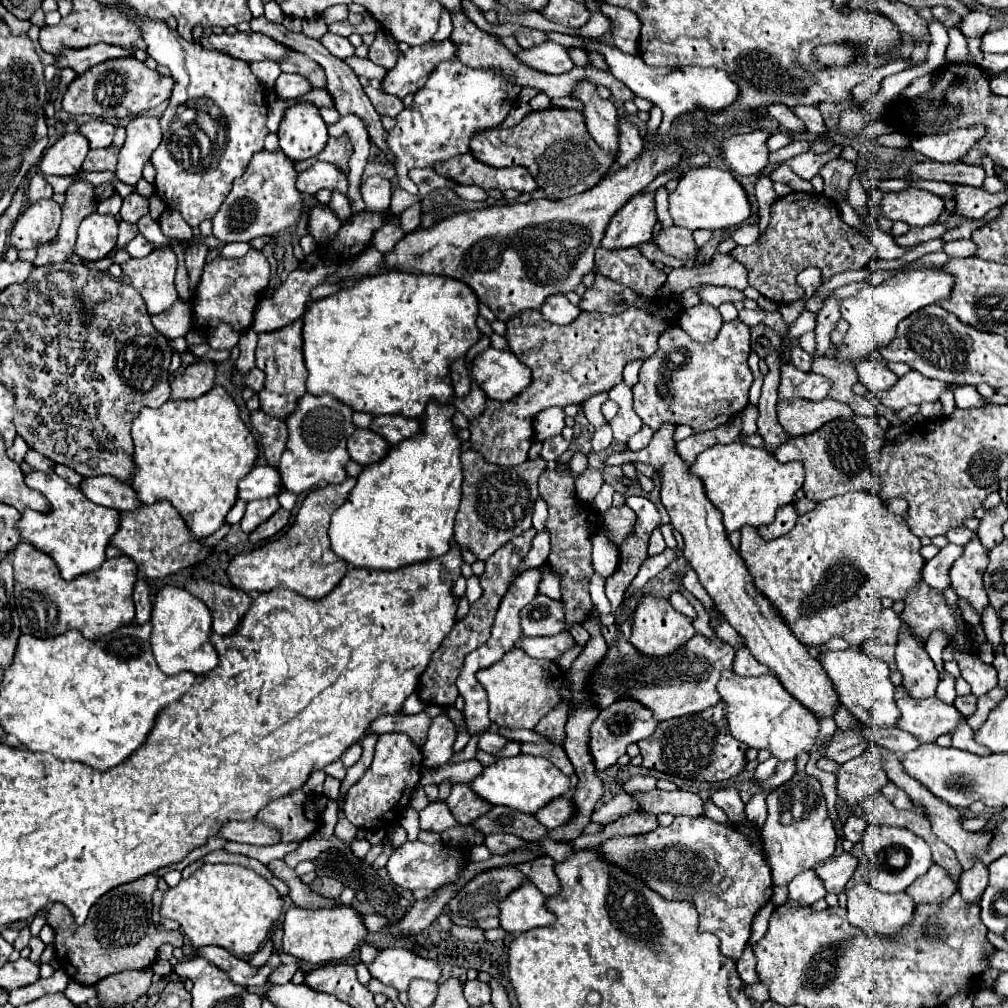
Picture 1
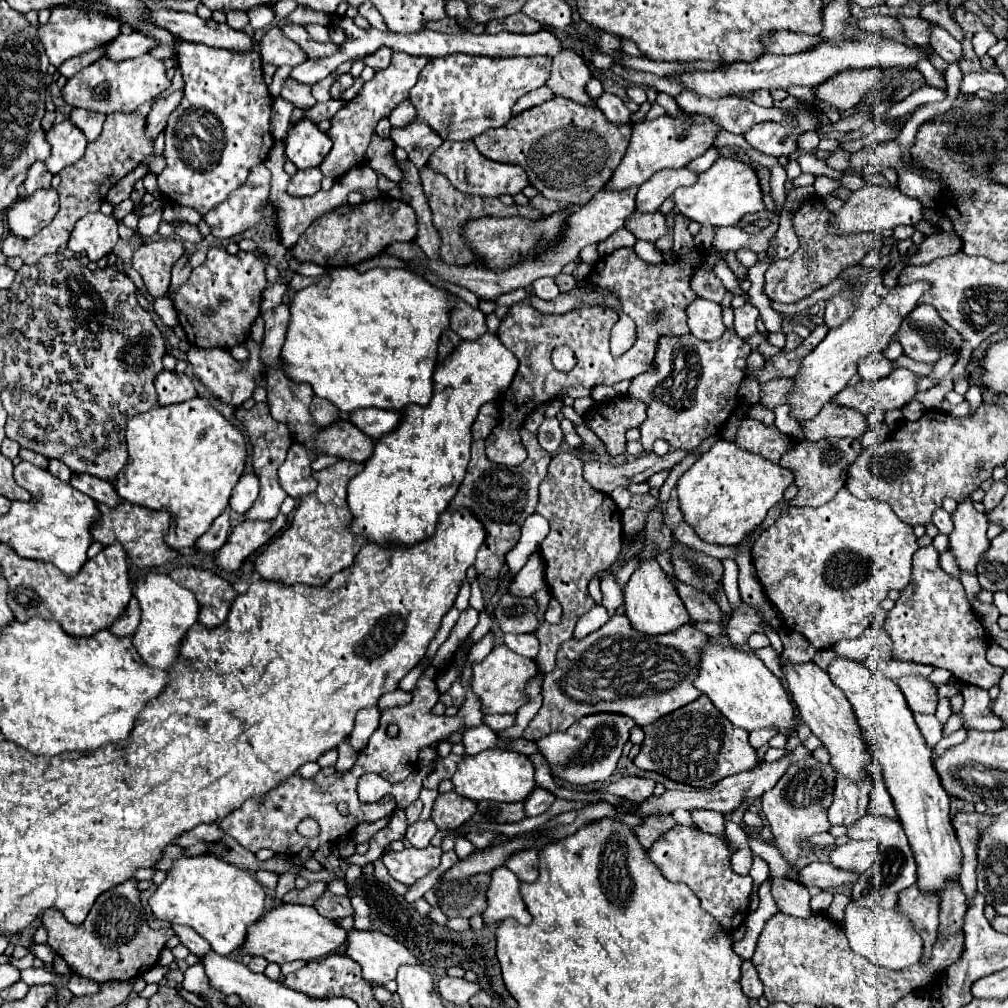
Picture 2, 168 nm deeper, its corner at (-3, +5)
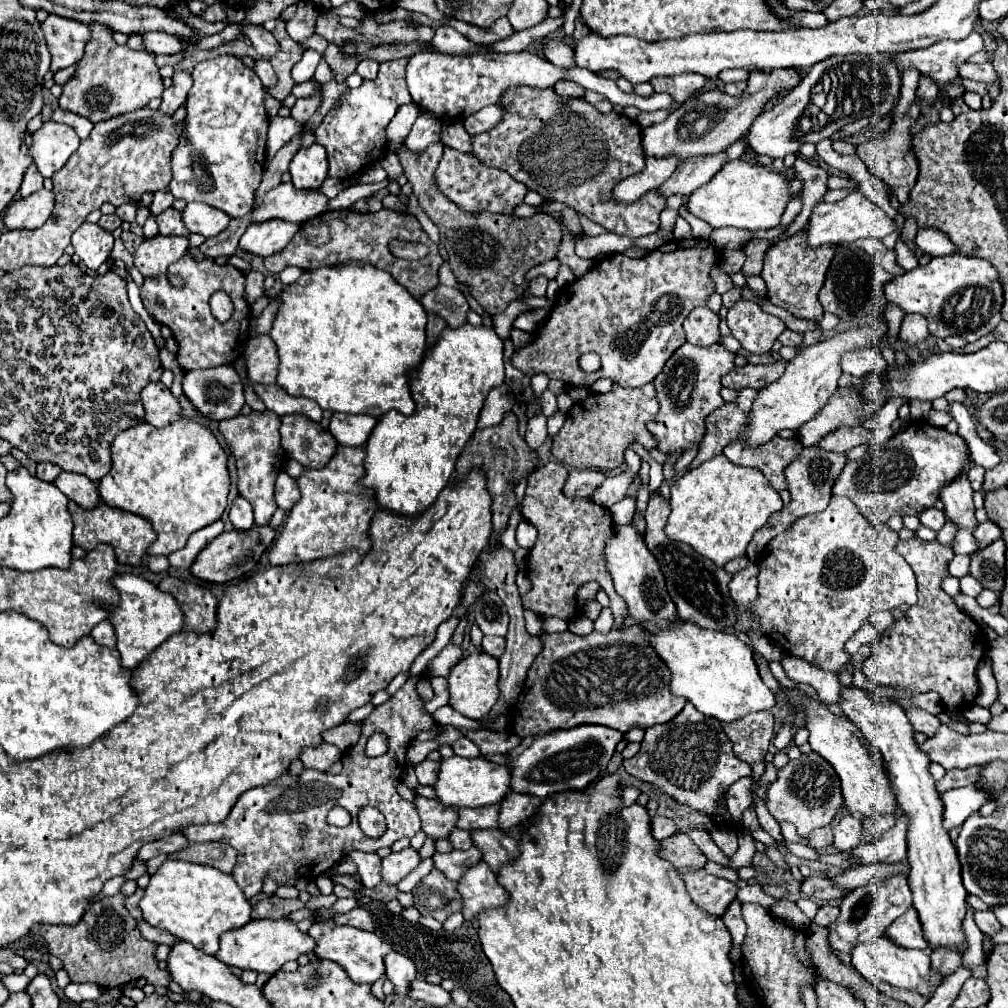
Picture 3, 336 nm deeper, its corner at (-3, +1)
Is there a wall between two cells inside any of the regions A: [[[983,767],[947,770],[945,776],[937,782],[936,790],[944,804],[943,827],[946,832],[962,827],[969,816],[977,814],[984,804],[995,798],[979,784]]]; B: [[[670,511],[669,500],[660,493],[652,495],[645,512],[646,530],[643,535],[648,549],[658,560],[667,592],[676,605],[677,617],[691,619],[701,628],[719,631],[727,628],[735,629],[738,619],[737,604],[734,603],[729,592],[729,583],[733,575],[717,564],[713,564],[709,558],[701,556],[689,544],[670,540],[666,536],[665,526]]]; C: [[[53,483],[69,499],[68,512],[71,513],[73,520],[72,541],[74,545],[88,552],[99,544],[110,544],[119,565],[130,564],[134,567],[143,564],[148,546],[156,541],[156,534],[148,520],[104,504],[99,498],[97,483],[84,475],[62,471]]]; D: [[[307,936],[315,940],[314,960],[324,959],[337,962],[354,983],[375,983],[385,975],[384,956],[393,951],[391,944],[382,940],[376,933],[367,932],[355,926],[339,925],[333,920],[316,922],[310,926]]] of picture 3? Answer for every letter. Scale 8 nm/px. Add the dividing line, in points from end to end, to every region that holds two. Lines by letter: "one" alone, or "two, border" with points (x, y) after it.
A: two, border (978, 783), (952, 787), (940, 793)
B: one
C: two, border (69, 501), (72, 500), (86, 509), (90, 509), (100, 501)
D: one

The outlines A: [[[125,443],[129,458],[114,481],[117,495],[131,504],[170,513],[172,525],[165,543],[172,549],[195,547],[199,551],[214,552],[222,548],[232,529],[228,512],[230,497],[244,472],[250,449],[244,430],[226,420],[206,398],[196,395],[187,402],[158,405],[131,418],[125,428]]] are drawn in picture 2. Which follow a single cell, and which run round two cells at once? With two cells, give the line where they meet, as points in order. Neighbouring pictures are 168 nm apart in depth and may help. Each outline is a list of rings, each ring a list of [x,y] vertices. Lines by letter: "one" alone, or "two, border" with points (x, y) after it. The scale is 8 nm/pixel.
A: two, border (227, 509), (195, 542), (195, 546)

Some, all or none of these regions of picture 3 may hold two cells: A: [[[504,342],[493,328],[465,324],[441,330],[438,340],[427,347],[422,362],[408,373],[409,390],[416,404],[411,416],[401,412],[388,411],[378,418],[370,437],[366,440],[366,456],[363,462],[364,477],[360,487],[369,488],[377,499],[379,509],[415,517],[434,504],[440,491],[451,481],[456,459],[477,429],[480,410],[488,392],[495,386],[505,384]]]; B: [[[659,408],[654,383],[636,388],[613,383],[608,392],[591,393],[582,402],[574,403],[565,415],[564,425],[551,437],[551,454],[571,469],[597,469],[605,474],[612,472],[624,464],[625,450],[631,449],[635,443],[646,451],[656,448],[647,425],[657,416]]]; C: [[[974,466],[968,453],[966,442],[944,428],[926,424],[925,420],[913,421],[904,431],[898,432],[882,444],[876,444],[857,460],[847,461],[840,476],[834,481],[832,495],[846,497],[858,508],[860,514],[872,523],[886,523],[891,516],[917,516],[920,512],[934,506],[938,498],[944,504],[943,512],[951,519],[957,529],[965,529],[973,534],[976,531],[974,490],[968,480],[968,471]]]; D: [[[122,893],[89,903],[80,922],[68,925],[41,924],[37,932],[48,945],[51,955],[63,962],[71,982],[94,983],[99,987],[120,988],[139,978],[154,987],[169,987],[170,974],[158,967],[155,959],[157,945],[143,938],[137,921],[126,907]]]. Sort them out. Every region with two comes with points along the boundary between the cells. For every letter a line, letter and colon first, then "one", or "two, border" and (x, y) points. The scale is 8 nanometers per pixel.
A: one
B: one
C: two, border (970, 460), (958, 475), (939, 490), (939, 497)
D: one

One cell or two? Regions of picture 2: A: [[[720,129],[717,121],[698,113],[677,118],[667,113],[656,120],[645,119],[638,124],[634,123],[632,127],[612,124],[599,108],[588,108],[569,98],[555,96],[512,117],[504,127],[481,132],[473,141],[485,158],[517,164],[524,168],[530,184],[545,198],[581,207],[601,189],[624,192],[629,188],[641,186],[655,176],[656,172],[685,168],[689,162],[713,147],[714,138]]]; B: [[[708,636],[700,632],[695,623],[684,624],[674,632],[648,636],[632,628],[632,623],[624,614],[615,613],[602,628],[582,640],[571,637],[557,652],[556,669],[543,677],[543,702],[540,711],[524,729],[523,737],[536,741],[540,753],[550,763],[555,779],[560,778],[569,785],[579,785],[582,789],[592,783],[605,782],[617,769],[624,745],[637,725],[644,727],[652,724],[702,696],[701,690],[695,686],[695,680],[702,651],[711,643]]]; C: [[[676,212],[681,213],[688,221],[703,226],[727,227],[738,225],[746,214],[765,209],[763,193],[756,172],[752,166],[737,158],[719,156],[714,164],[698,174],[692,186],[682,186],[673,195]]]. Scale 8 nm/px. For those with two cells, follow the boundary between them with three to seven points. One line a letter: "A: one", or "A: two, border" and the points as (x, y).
A: two, border (631, 127), (625, 153), (603, 188)
B: two, border (636, 725), (628, 715), (599, 711), (584, 715), (564, 731), (553, 731), (536, 741)
C: one

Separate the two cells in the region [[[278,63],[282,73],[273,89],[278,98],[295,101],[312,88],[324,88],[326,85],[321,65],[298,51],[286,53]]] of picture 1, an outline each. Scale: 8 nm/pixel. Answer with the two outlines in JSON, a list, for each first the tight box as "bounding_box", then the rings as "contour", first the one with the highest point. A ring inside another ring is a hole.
[{"bounding_box":[278,51,326,88],"contour":[[[298,51],[286,53],[278,63],[282,73],[302,75],[312,83],[312,88],[324,88],[326,85],[325,72],[321,65]]]},{"bounding_box":[273,73,312,101],"contour":[[[281,73],[274,83],[273,90],[278,98],[295,101],[311,89],[312,83],[302,75]]]}]

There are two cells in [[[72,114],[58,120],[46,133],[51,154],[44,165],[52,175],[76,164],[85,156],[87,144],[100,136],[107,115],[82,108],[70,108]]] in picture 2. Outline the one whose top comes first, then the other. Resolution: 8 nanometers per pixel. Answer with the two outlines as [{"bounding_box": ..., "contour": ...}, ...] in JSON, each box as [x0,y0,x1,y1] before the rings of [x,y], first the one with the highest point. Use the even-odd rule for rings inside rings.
[{"bounding_box":[67,108,107,143],"contour":[[[70,108],[69,111],[72,114],[67,114],[67,118],[84,132],[88,143],[98,139],[103,130],[107,115],[82,108]]]},{"bounding_box":[44,117,88,175],"contour":[[[64,117],[64,122],[58,120],[46,133],[46,138],[51,146],[51,154],[44,161],[44,165],[52,175],[76,164],[85,156],[88,139],[69,118]]]}]

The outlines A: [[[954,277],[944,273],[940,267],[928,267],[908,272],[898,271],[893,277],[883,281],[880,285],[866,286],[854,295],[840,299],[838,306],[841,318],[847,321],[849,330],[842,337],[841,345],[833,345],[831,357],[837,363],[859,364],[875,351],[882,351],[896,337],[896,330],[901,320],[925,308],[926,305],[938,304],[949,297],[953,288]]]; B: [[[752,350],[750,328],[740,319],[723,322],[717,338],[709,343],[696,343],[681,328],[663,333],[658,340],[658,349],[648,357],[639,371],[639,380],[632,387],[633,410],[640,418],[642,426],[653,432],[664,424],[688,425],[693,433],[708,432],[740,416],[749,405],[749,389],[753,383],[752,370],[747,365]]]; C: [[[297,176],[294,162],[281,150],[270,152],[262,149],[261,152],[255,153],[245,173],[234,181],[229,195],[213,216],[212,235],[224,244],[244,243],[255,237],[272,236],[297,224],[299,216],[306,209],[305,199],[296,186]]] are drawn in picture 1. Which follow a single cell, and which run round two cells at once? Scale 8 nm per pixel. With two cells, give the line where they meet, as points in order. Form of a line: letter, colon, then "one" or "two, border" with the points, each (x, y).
A: one
B: one
C: one

